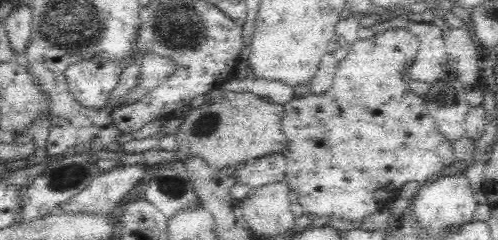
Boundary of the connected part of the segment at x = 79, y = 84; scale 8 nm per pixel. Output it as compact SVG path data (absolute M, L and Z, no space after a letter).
M81 60L65 69L66 83L79 104L104 110L122 68L111 60Z

